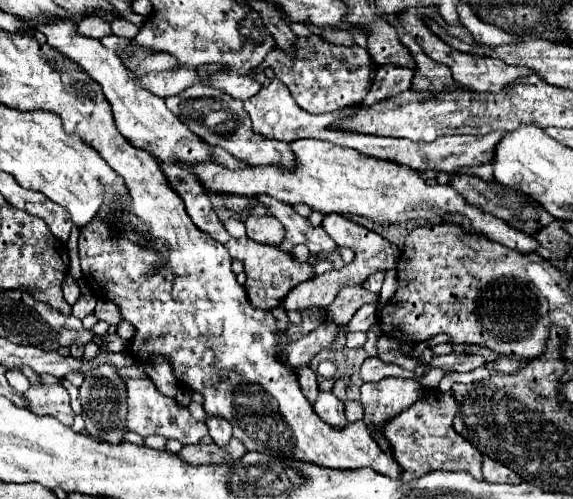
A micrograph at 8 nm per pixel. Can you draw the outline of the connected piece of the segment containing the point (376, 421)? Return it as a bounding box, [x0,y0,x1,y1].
[360,377,422,453]

